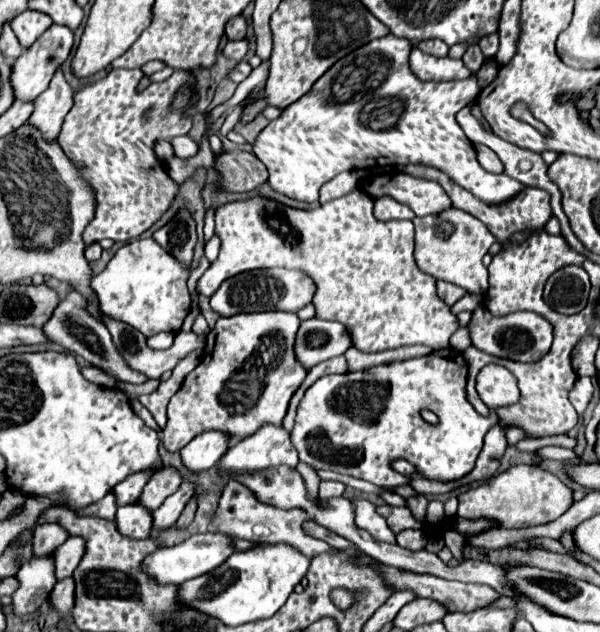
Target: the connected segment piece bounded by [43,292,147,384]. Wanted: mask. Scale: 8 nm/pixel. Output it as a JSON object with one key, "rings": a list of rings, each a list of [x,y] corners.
{"rings":[[[71,292],[67,298],[63,298],[63,300],[59,302],[59,306],[55,308],[51,320],[43,326],[45,334],[47,334],[53,342],[57,342],[57,344],[69,348],[71,352],[75,352],[75,354],[79,354],[79,356],[83,356],[91,366],[99,368],[101,372],[107,372],[107,376],[115,376],[117,382],[129,382],[129,384],[143,384],[143,382],[147,382],[147,376],[135,372],[135,370],[125,362],[125,358],[123,358],[123,354],[119,352],[119,348],[115,348],[115,344],[111,342],[109,330],[107,330],[103,324],[99,324],[95,318],[91,318],[91,316],[87,314],[87,310],[83,308],[83,304],[85,304],[83,300],[85,300],[85,298],[79,296],[79,292]]]}

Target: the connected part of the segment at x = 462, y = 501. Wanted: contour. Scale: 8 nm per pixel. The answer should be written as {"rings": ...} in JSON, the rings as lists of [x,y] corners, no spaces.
{"rings":[[[511,466],[509,470],[495,474],[485,484],[471,488],[457,498],[457,516],[467,520],[489,518],[497,522],[495,528],[529,528],[547,524],[565,514],[573,504],[571,488],[541,466]]]}

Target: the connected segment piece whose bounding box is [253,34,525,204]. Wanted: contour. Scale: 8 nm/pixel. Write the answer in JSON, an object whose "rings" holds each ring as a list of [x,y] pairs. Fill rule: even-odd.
{"rings":[[[393,34],[385,36],[385,38],[379,38],[379,40],[373,40],[361,48],[357,48],[355,52],[351,52],[349,56],[341,58],[337,64],[333,64],[311,88],[309,94],[305,94],[301,100],[297,100],[295,104],[291,104],[289,108],[283,110],[281,118],[269,122],[269,126],[257,136],[257,142],[253,144],[253,152],[257,154],[257,158],[267,166],[269,170],[269,186],[271,190],[279,192],[279,194],[285,194],[293,200],[299,200],[299,202],[317,202],[319,200],[319,190],[325,182],[329,182],[331,178],[335,178],[339,172],[345,172],[345,170],[367,170],[367,168],[387,168],[387,166],[399,166],[399,164],[425,164],[425,166],[435,166],[439,170],[443,170],[451,180],[455,180],[459,186],[463,186],[465,190],[469,190],[471,194],[475,194],[477,198],[489,202],[489,204],[501,204],[509,198],[513,198],[517,192],[521,192],[525,186],[519,184],[517,180],[511,180],[509,176],[505,174],[491,174],[487,170],[481,168],[481,164],[477,162],[477,152],[471,144],[471,140],[467,140],[465,132],[459,128],[457,120],[455,120],[455,114],[467,106],[471,100],[477,98],[479,94],[479,86],[477,86],[477,78],[471,76],[467,80],[455,80],[455,82],[421,82],[411,70],[409,70],[409,50],[411,50],[411,42],[405,40],[405,38],[397,38]],[[367,104],[371,104],[373,108],[371,110],[363,110]]]}

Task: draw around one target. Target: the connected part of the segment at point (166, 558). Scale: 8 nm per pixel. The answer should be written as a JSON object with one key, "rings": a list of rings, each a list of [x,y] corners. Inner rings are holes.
{"rings":[[[205,532],[205,534],[195,534],[187,538],[185,542],[171,546],[171,548],[159,548],[157,552],[149,554],[143,560],[143,570],[147,572],[149,578],[161,582],[161,584],[183,584],[191,578],[197,578],[201,574],[207,574],[215,570],[219,564],[231,556],[235,548],[231,548],[231,538],[221,534],[221,532]]]}

